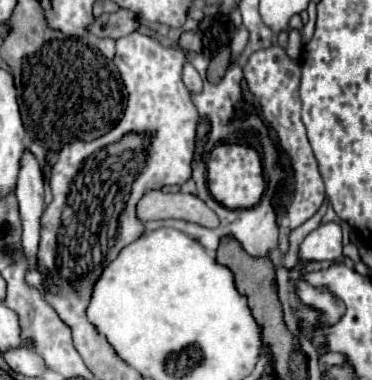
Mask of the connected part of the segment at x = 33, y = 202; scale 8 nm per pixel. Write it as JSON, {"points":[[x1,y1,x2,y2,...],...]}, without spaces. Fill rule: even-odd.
{"points":[[29,147,23,151,23,157,21,157,21,163,19,163,17,199,19,199,21,219,23,219,23,251,29,259,29,265,31,265,29,273,27,273,27,281,41,291,45,287,45,275,37,271,37,247,39,247,39,219,41,219,41,213,43,213,43,173,41,173,39,161,29,151]]}

